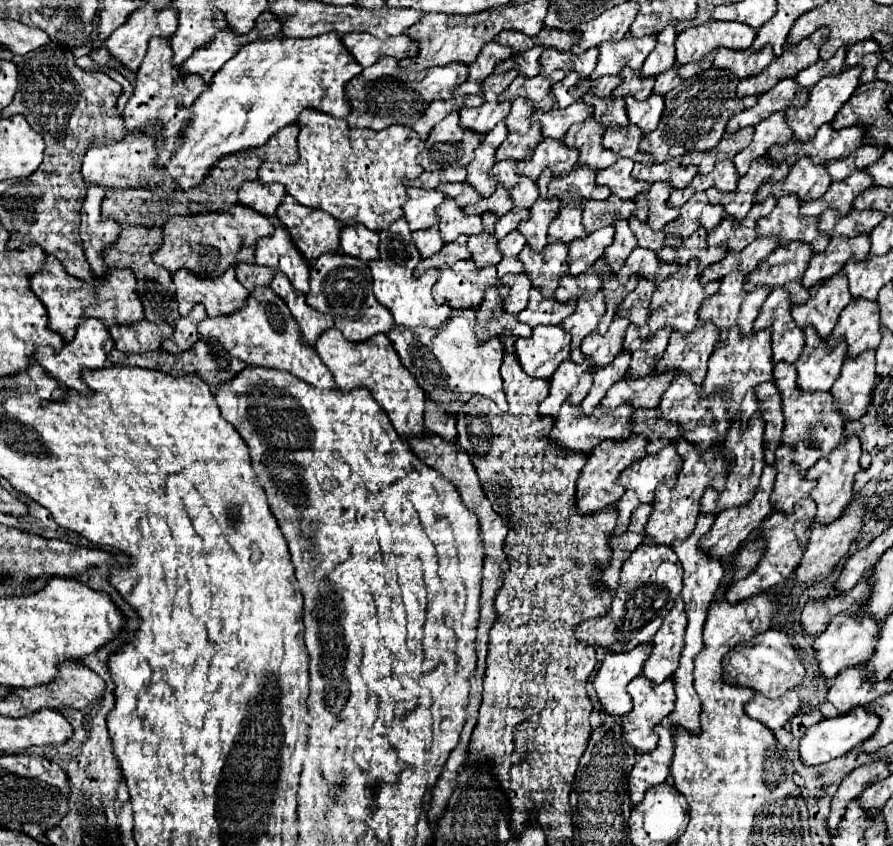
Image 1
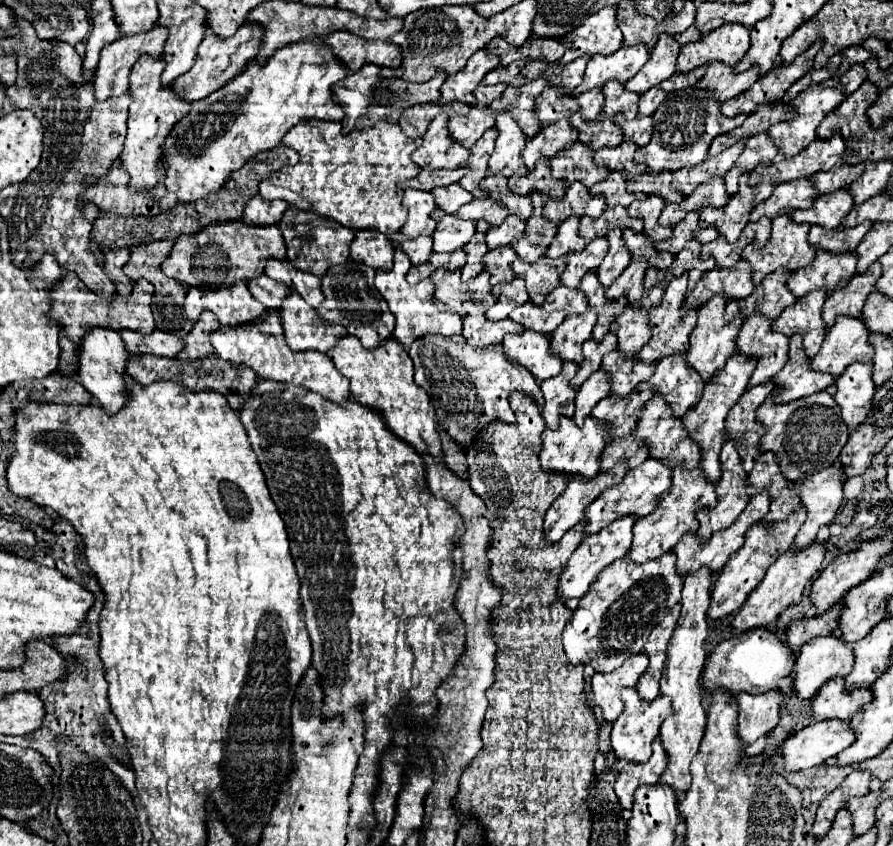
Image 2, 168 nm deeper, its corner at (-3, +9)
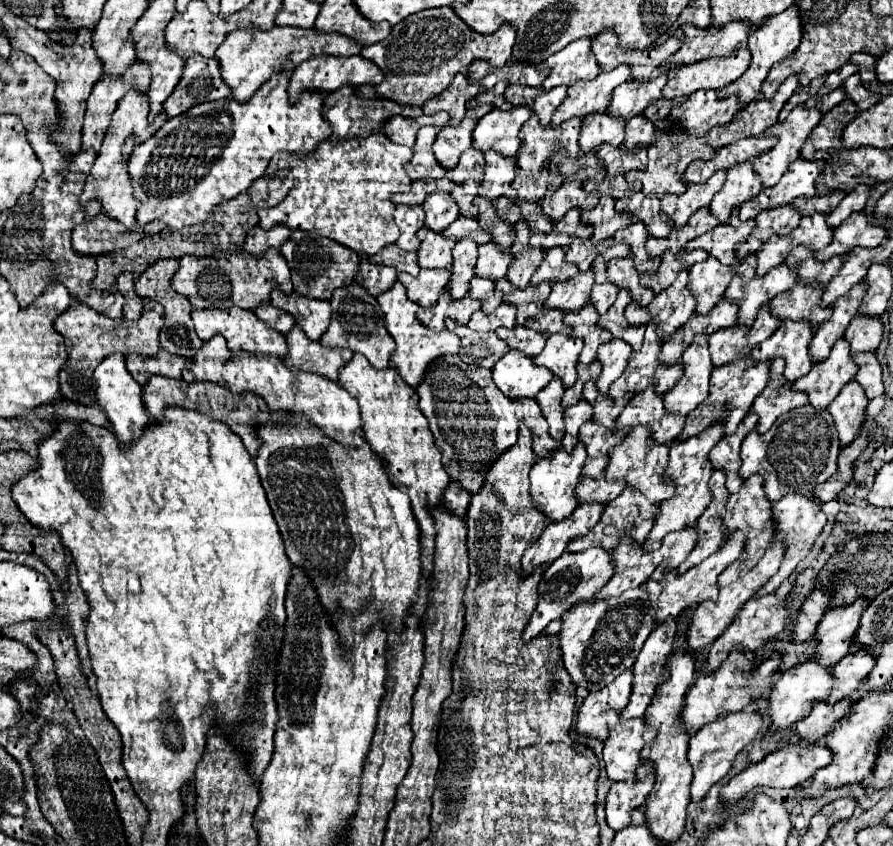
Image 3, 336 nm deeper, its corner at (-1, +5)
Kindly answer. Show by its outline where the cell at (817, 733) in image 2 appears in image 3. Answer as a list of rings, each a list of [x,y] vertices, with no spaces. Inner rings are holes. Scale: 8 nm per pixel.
[[[825,742],[819,744],[787,744],[785,748],[767,754],[761,762],[749,764],[743,772],[739,772],[735,778],[729,780],[729,784],[721,790],[721,800],[725,804],[735,804],[741,798],[749,796],[749,790],[757,786],[773,786],[773,788],[793,788],[801,786],[805,780],[809,780],[819,768],[827,766],[833,758],[833,752],[825,746]]]

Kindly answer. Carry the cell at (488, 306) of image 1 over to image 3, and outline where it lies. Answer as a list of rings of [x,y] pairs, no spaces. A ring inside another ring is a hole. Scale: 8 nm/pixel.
[[[453,320],[453,332],[461,338],[459,356],[463,362],[481,366],[481,368],[493,368],[495,362],[509,352],[509,346],[497,338],[497,334],[491,332],[475,332],[465,324],[457,324]]]

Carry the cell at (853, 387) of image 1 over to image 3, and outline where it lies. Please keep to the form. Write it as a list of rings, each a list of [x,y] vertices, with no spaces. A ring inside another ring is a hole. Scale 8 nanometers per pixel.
[[[851,380],[841,388],[839,396],[829,404],[827,410],[835,420],[841,446],[851,444],[853,438],[857,436],[861,424],[865,422],[867,402],[869,400],[865,398],[865,392],[861,390],[861,386],[855,380]]]

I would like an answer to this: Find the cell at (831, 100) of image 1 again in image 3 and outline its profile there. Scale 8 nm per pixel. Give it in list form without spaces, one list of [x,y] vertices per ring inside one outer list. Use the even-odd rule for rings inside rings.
[[[801,104],[789,112],[785,122],[777,122],[765,132],[767,136],[777,136],[779,140],[771,150],[753,158],[753,168],[761,176],[763,186],[775,186],[789,164],[799,158],[801,146],[805,144],[807,136],[817,126],[821,116],[821,110],[805,108]]]

